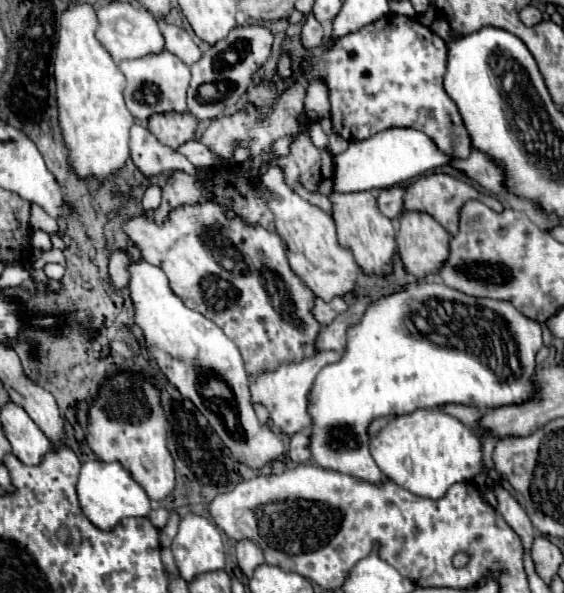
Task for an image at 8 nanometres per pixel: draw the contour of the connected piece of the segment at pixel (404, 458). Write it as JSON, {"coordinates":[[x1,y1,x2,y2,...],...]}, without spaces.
{"coordinates":[[426,408,390,420,370,438,370,454,388,480,416,496,436,500,452,484,474,480,482,472,484,452,482,442,468,426,440,412,440,408]]}

